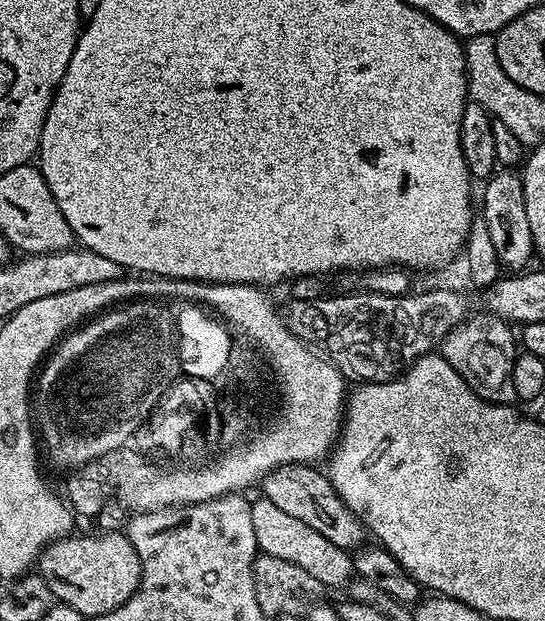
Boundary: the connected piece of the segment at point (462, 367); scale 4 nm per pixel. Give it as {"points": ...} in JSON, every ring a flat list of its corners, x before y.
{"points":[[482,313,475,317,468,316,465,320,459,322,440,342,439,351,441,356,446,359,450,366,463,379,467,385,479,398,487,402,497,402,499,405,512,404,517,395,512,385,513,363,517,356,517,337,511,331,512,326,503,319,500,319,490,313]]}

